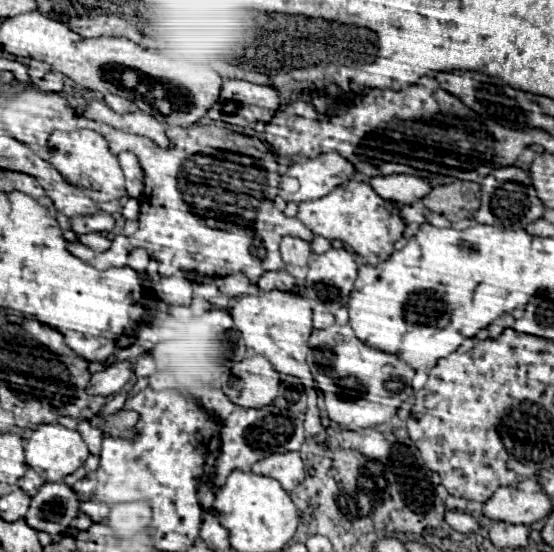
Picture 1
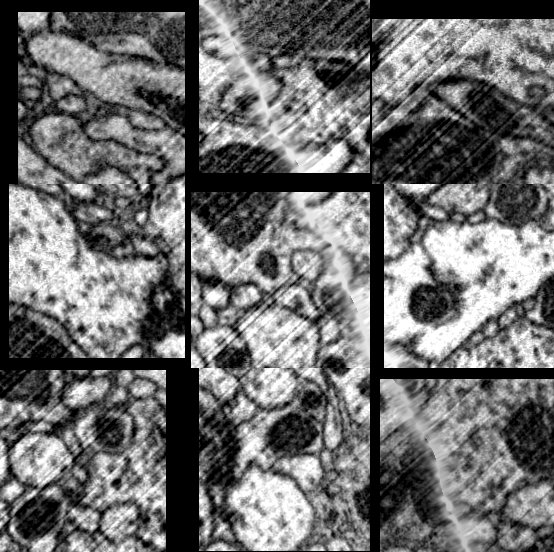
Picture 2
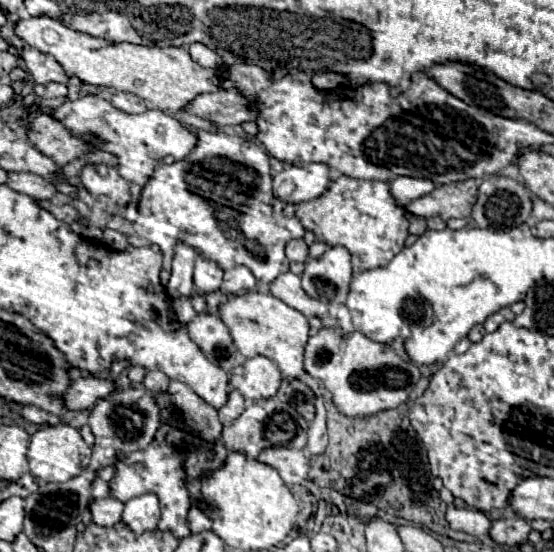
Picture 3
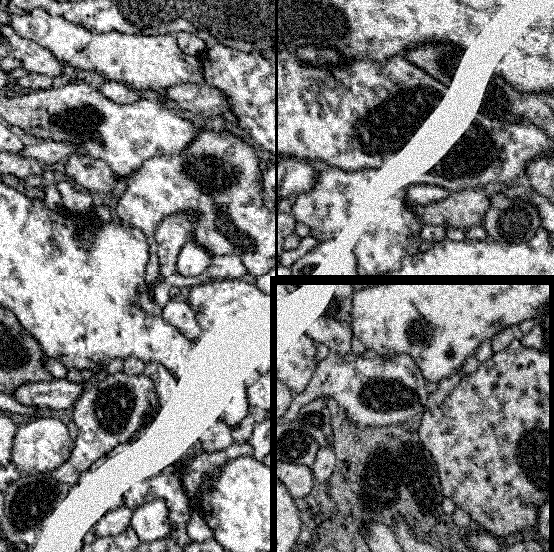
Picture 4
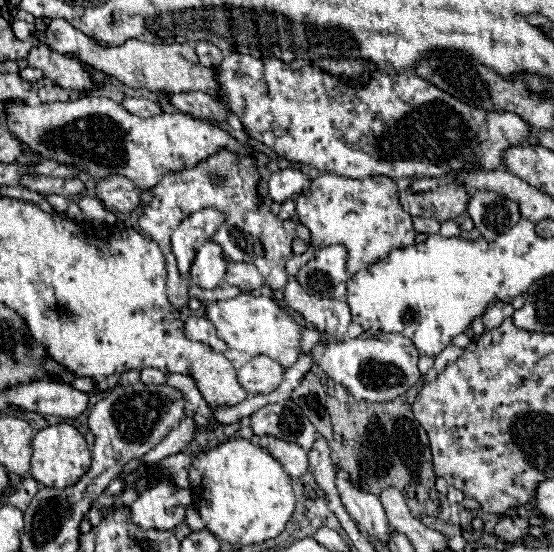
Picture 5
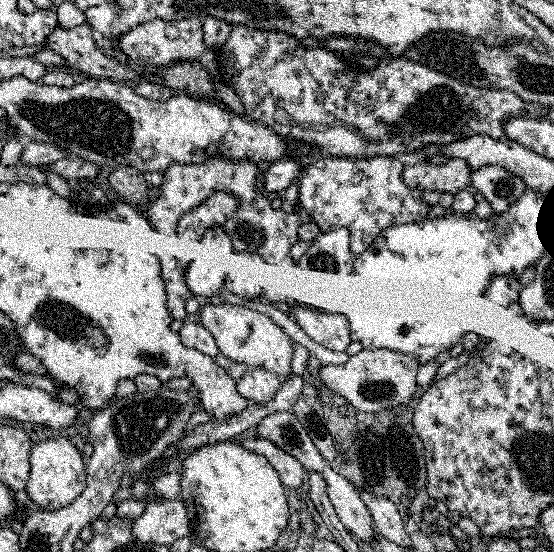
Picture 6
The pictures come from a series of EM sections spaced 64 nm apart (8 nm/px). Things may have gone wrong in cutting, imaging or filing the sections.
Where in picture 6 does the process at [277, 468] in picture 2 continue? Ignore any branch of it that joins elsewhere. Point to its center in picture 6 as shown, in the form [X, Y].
[290, 471]

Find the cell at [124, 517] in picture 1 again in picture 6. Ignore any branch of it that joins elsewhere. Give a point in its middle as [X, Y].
[162, 523]

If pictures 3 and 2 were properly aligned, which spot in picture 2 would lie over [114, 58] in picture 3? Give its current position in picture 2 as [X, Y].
[134, 75]

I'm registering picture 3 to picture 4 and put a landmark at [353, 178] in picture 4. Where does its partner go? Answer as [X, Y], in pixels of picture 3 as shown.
[360, 186]

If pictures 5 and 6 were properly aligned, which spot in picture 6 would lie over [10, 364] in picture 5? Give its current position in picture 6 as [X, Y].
[8, 371]

